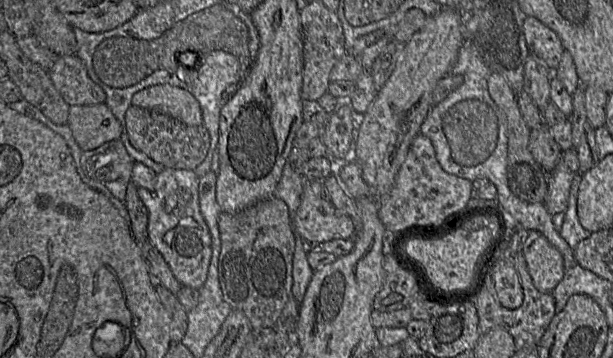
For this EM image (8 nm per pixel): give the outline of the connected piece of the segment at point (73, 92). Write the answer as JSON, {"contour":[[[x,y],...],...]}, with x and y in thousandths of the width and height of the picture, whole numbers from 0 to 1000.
{"contour":[[[124,151],[95,156],[80,204],[90,246],[113,296],[171,285],[171,257],[148,223],[139,179]]]}

